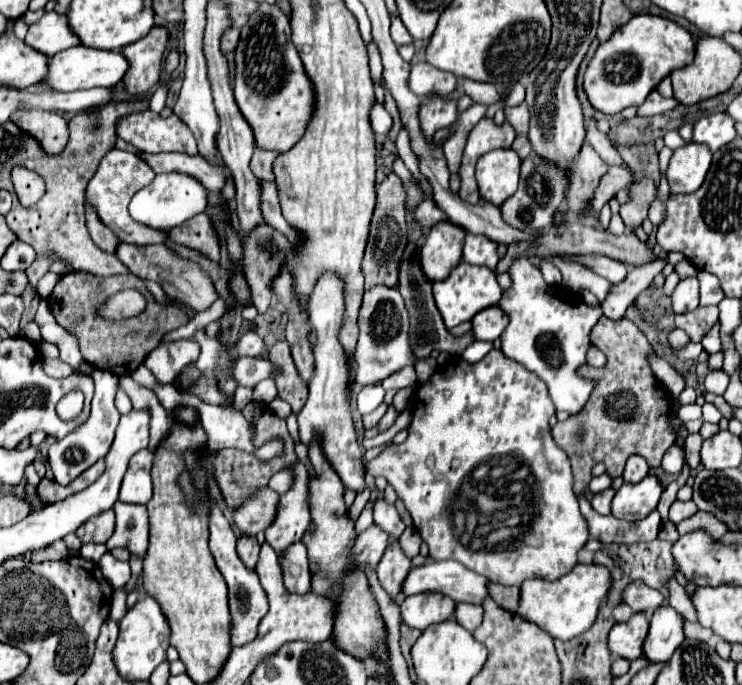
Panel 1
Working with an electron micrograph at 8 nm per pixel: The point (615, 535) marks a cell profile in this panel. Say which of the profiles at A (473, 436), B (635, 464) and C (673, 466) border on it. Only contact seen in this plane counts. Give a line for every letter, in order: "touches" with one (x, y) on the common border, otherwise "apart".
A: touches (583, 517)
B: apart
C: apart

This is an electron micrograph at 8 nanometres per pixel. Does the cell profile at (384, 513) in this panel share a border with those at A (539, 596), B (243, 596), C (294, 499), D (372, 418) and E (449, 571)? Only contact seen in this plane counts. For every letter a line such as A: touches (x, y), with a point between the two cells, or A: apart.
A: apart
B: apart
C: apart
D: apart
E: apart

